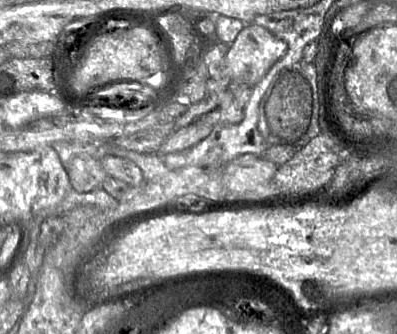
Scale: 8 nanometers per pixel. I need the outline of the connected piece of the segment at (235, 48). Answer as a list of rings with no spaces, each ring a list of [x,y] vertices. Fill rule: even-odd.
[[[245,25],[228,46],[224,61],[230,79],[253,88],[282,58],[287,44],[257,25]]]

